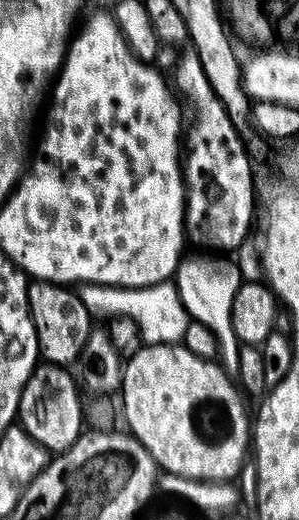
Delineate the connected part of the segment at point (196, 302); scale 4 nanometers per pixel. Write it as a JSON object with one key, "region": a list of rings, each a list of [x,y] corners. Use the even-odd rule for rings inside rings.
{"region":[[[225,255],[186,256],[178,265],[175,274],[177,294],[185,304],[185,312],[194,322],[213,332],[217,340],[219,364],[226,373],[236,375],[239,371],[239,351],[241,345],[233,330],[233,304],[239,287],[243,284],[241,267],[236,260],[228,261]],[[221,356],[221,357],[220,357]]]}

